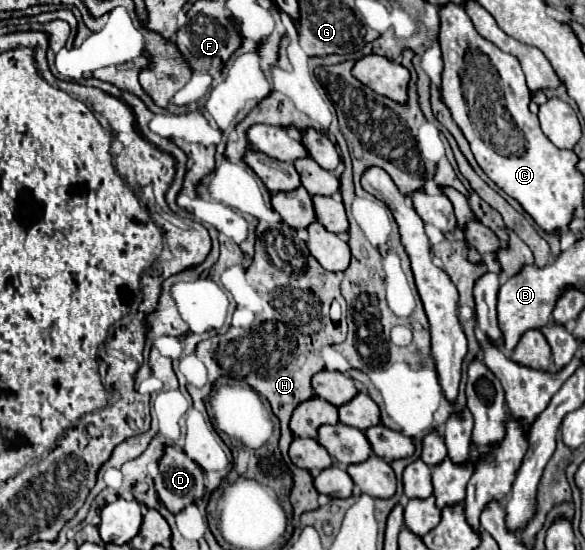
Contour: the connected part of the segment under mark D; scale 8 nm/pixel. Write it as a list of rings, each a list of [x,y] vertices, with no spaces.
[[[166,447],[158,469],[156,491],[170,513],[176,515],[204,497],[204,471],[178,447]]]

